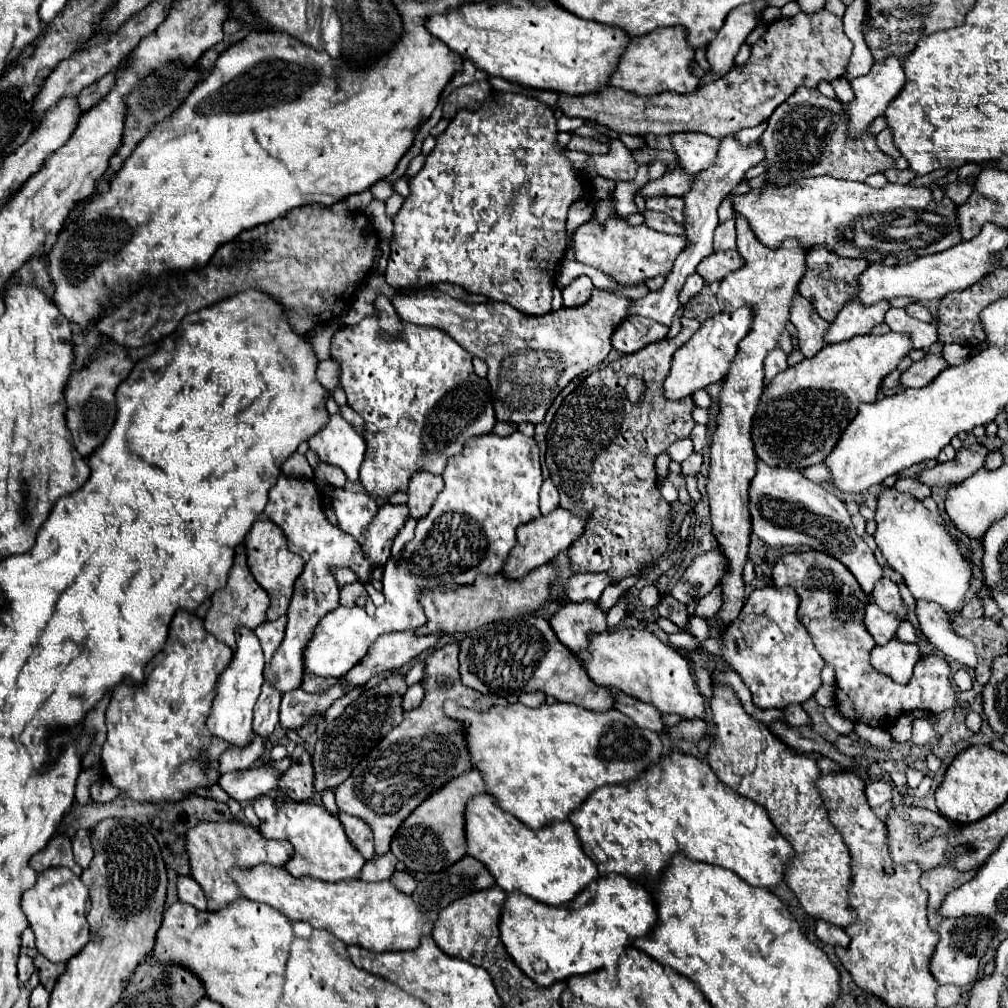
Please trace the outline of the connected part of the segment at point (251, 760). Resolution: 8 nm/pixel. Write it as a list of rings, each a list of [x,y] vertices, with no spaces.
[[[255,735],[253,743],[245,749],[237,749],[237,747],[229,747],[221,757],[219,757],[219,773],[227,773],[227,771],[237,771],[237,769],[245,769],[249,765],[255,765],[255,761],[259,761],[263,753],[263,739],[259,735]]]

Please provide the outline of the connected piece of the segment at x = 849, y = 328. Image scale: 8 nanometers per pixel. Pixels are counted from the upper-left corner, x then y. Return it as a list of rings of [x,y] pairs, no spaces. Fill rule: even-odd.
[[[847,301],[845,309],[825,331],[825,343],[839,343],[857,335],[867,335],[875,325],[883,323],[883,317],[889,309],[887,301],[863,307],[857,301]]]

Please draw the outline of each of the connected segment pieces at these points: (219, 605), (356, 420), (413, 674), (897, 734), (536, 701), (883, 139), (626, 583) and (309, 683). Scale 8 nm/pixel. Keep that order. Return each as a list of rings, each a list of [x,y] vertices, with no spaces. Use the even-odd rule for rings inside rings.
[[[239,545],[235,549],[235,563],[231,567],[231,573],[229,573],[229,581],[223,589],[219,589],[217,593],[213,593],[211,597],[211,609],[207,611],[207,617],[205,617],[205,629],[215,637],[219,639],[221,643],[229,645],[233,649],[235,645],[235,629],[245,625],[247,629],[255,629],[257,625],[261,625],[267,617],[265,617],[265,611],[269,607],[269,595],[267,591],[253,579],[249,567],[247,567],[247,557],[245,557],[245,547]]]
[[[348,405],[341,407],[340,414],[344,419],[346,419],[350,424],[352,424],[358,434],[363,437],[364,420],[359,414],[355,412],[352,408],[350,409]]]
[[[417,663],[417,665],[413,665],[413,667],[407,671],[405,683],[407,683],[407,687],[411,687],[411,685],[419,683],[421,679],[423,679],[423,663]]]
[[[901,715],[901,717],[897,717],[897,721],[893,723],[893,727],[889,729],[889,733],[891,733],[891,737],[895,739],[895,741],[909,741],[909,737],[911,737],[911,717],[909,715]]]
[[[531,691],[519,695],[519,701],[528,707],[538,707],[546,700],[546,696],[541,691]]]
[[[885,129],[885,131],[881,131],[881,133],[877,135],[877,147],[879,147],[885,155],[889,155],[889,157],[893,157],[893,159],[899,157],[899,151],[897,151],[895,145],[893,145],[893,137],[891,137],[891,131],[889,131],[889,129]]]
[[[635,575],[635,577],[629,577],[629,579],[623,579],[619,585],[611,585],[611,587],[607,587],[607,589],[603,591],[601,599],[599,599],[599,605],[601,605],[601,609],[603,609],[603,611],[611,609],[611,607],[617,603],[617,599],[621,597],[621,593],[625,593],[627,589],[631,589],[631,587],[633,587],[637,581],[639,581],[639,575]]]
[[[305,677],[303,683],[301,683],[301,689],[305,691],[325,691],[329,689],[331,685],[335,685],[339,679],[321,679],[321,677]]]

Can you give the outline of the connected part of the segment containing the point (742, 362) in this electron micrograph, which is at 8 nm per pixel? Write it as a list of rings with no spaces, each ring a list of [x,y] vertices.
[[[735,217],[737,221],[737,251],[743,259],[741,269],[725,275],[721,287],[717,291],[717,301],[721,305],[721,313],[735,311],[743,305],[753,309],[753,329],[745,339],[741,339],[737,357],[733,359],[733,367],[725,375],[719,391],[719,415],[717,427],[711,435],[711,461],[709,461],[709,481],[707,495],[711,507],[711,527],[713,535],[719,543],[721,553],[727,559],[727,571],[721,579],[723,605],[717,613],[717,619],[723,627],[733,623],[745,601],[745,581],[743,567],[749,555],[751,541],[751,521],[749,521],[749,481],[757,471],[757,457],[751,441],[751,419],[759,397],[763,393],[763,359],[771,349],[777,347],[779,335],[785,331],[785,321],[789,321],[789,307],[793,293],[805,273],[805,249],[797,245],[795,239],[787,239],[779,249],[767,249],[757,241],[751,233],[745,219]]]

